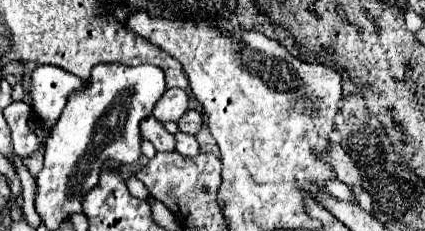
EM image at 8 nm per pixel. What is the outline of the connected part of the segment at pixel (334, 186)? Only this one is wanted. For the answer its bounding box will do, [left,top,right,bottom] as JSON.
[325,179,353,201]

